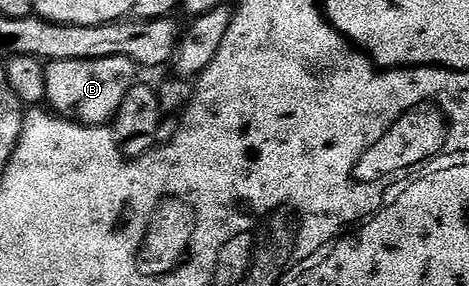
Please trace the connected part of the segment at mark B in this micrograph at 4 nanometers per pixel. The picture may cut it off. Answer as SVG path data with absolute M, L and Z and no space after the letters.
M119 56L91 60L51 60L46 64L46 104L49 111L63 120L86 124L89 128L101 128L113 121L120 104L124 102L124 96L139 79L138 75L138 65Z

